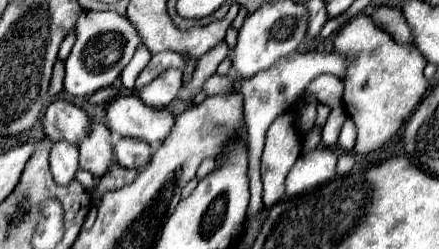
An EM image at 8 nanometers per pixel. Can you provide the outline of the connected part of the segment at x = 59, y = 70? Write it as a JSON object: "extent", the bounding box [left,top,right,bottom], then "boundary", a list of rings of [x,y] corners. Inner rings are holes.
{"extent":[50,61,64,95],"boundary":[[[58,61],[54,65],[54,73],[52,73],[52,83],[50,83],[50,95],[58,95],[64,89],[64,63]]]}

